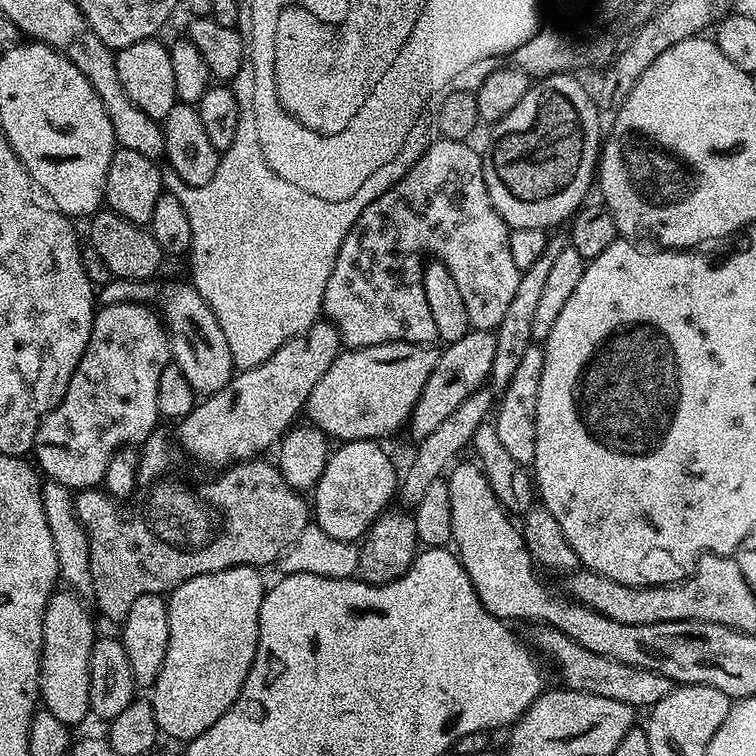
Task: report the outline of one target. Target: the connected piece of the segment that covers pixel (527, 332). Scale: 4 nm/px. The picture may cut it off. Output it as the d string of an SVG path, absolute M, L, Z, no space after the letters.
M553 235L549 239L546 250L542 250L542 254L537 261L530 266L530 270L520 273L518 290L515 291L514 298L511 299L510 306L507 307L501 324L495 328L494 366L488 375L493 393L499 394L504 391L504 388L510 382L510 378L514 378L514 373L518 370L518 365L522 362L522 357L526 354L526 350L534 343L532 339L534 313L543 293L544 283L546 283L550 275L550 269L557 260L558 254L562 254L562 250L566 247L565 237L563 235L560 236Z

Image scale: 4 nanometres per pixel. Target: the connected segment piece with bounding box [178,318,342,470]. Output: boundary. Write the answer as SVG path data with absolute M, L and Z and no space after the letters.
M320 318L317 324L309 326L305 332L297 334L293 340L285 342L281 348L272 348L270 358L253 368L237 371L229 384L222 390L209 392L197 403L189 416L179 421L180 444L192 456L197 456L204 464L209 464L215 470L223 470L231 465L239 464L264 454L268 447L279 441L280 437L297 423L296 415L305 411L310 390L318 386L318 378L330 370L330 362L342 351L340 332L329 324L327 319Z

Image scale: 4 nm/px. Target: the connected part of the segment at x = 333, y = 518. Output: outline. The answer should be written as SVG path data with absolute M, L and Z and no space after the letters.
M346 440L339 445L340 448L331 453L326 462L326 470L322 470L322 478L314 489L314 523L331 538L346 541L359 541L364 533L371 528L372 523L381 516L393 503L398 492L398 468L392 465L392 460L380 449L381 445L375 440Z

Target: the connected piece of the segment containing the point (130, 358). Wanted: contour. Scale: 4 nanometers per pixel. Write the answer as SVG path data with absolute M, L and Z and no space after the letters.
M147 303L106 304L92 319L90 342L66 386L66 394L40 419L34 445L35 463L39 471L51 483L61 484L73 490L95 488L103 485L106 466L119 448L143 445L157 431L156 420L161 419L158 410L158 378L172 359L172 345L164 321Z

